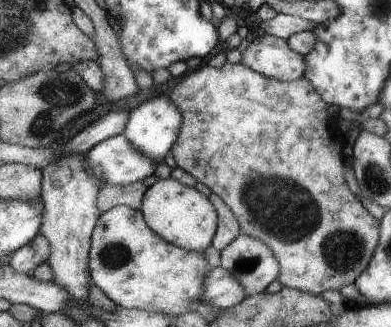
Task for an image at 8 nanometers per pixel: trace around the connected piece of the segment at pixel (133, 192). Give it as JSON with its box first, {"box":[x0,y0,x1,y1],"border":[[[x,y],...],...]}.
{"box":[95,180,147,214],"border":[[[141,180],[126,185],[102,184],[99,187],[99,195],[95,204],[98,206],[100,214],[117,205],[139,210],[142,207],[142,199],[146,191],[147,188]]]}

